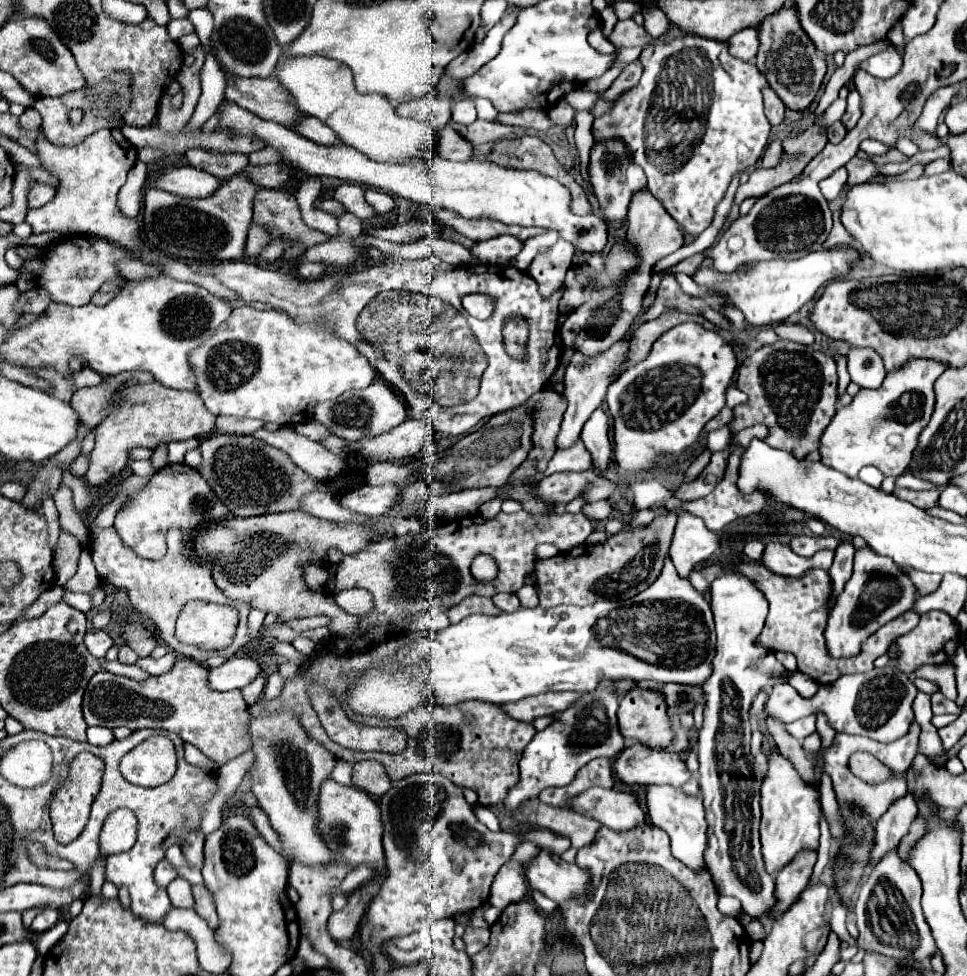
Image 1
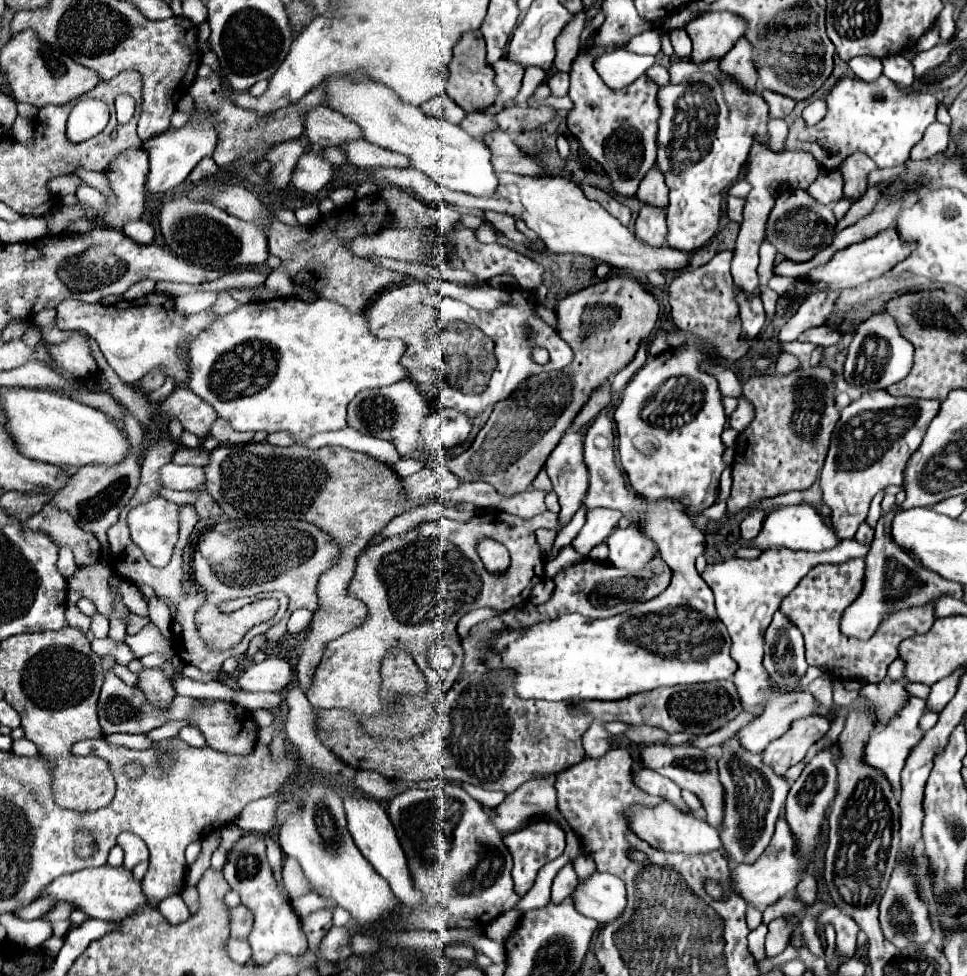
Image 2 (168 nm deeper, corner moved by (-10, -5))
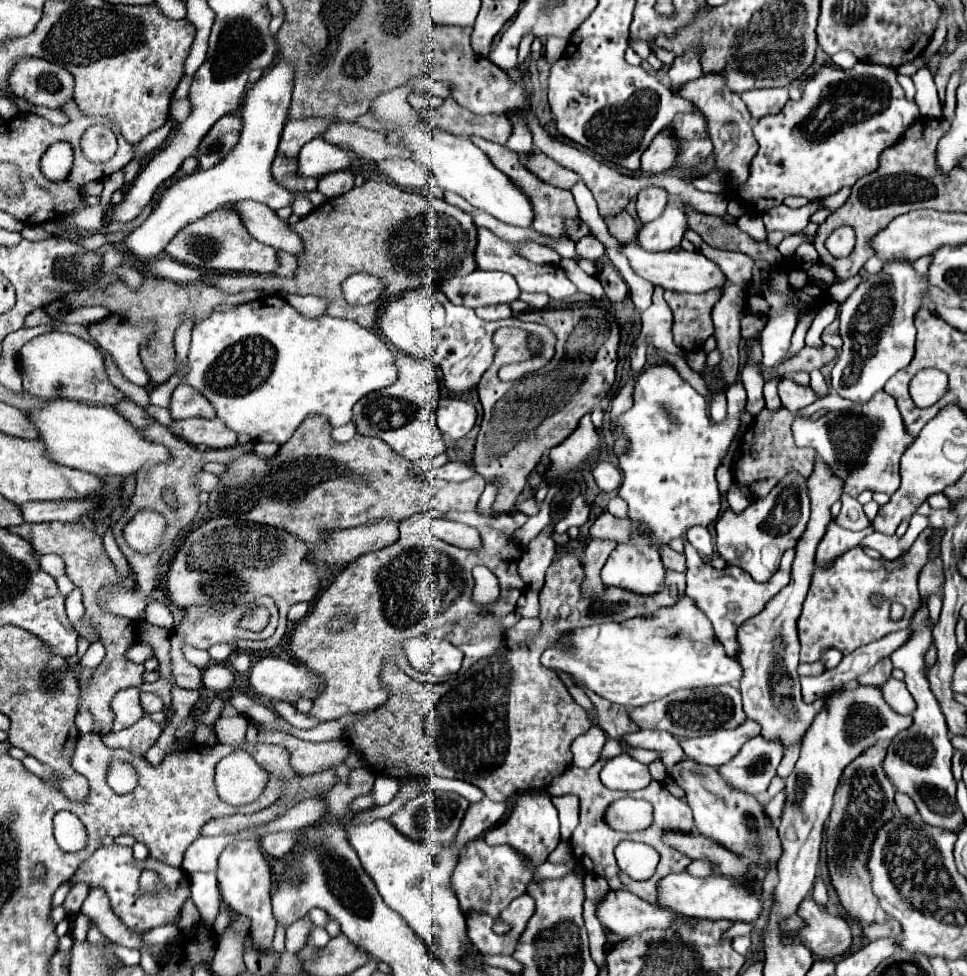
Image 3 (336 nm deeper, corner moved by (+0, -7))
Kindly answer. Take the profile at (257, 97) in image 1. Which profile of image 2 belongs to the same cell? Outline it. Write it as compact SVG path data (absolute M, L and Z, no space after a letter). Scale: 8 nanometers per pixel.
M313 108L305 118L305 136L317 146L341 146L351 140L363 140L363 130L331 108Z

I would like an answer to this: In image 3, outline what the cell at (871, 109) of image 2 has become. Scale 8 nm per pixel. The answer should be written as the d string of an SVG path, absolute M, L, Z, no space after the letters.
M857 62L849 72L841 68L821 68L805 82L799 102L789 100L779 114L757 120L753 124L753 134L759 142L759 152L751 162L747 184L739 190L739 196L747 206L757 212L767 212L782 204L787 196L819 200L837 194L845 186L851 188L857 178L873 174L879 168L881 152L901 142L905 132L921 118L917 104L907 100L895 76L897 72L889 66L865 62Z

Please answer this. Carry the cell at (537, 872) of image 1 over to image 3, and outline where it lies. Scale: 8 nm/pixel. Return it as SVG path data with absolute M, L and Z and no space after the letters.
M609 890L597 904L597 910L595 910L595 916L599 918L599 922L603 924L605 928L605 936L609 940L609 944L617 942L617 940L623 940L627 936L633 936L633 934L641 934L645 930L651 930L651 928L659 928L659 930L665 930L673 924L673 920L681 922L683 916L681 914L675 914L675 912L669 912L669 910L663 910L663 908L657 908L657 906L651 906L647 904L645 900L637 898L635 894L631 892L625 892L625 890Z

